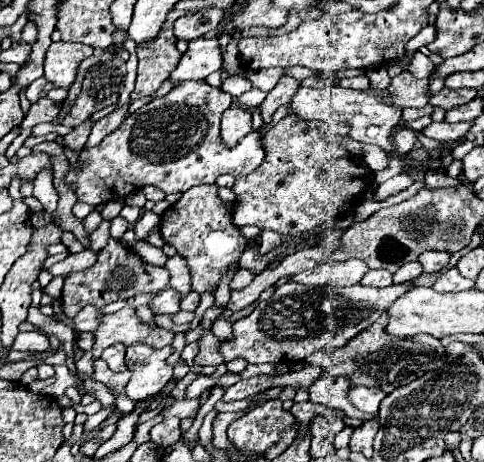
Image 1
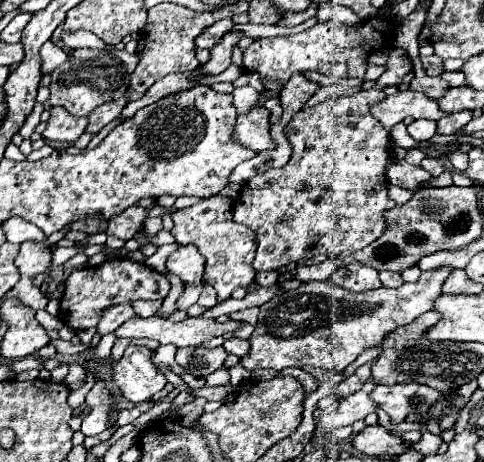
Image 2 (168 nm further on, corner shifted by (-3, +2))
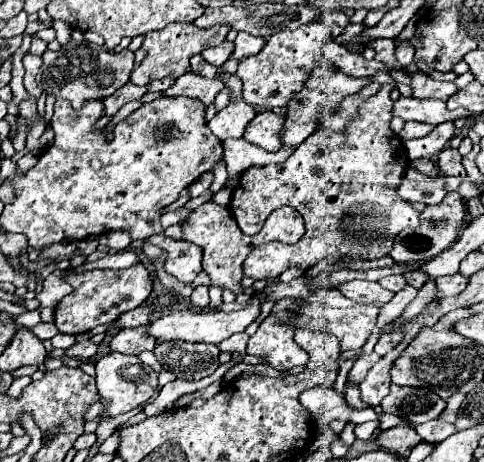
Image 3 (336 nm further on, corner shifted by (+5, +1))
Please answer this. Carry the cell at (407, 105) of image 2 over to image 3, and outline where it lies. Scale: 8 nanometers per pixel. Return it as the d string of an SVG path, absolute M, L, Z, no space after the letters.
M400 96L394 102L392 116L398 116L402 120L416 120L416 122L426 122L432 126L438 126L440 122L456 120L456 118L468 118L468 110L448 110L442 100L422 100L414 96Z

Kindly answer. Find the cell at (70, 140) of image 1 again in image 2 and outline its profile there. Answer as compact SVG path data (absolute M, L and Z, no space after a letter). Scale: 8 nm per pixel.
M128 95L126 97L122 97L122 99L118 99L118 101L110 101L108 105L100 105L100 107L96 107L92 113L90 113L90 123L88 123L88 127L86 127L86 131L88 133L98 133L102 127L106 127L110 121L114 121L114 119L118 119L120 117L120 113L122 113L122 109L124 109L124 105L128 103Z

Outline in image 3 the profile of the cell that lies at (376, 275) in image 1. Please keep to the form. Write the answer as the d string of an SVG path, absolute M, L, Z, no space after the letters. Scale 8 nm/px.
M386 276L386 278L382 278L382 280L378 280L378 284L380 286L384 286L384 288L388 288L388 290L392 290L392 292L398 292L398 290L402 290L404 286L406 286L406 280L404 280L404 276Z

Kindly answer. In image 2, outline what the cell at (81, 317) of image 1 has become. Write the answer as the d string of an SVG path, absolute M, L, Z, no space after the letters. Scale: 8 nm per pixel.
M120 303L120 305L114 305L110 309L104 311L104 315L100 317L100 323L98 323L98 333L100 335L108 335L112 331L116 331L120 327L120 323L128 321L136 317L134 309L132 309L132 303Z

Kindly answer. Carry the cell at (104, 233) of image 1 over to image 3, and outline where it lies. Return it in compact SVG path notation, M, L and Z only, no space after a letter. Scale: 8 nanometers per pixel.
M106 232L106 234L102 234L102 236L98 238L98 242L100 242L102 246L118 252L118 250L126 250L132 240L130 240L128 232Z

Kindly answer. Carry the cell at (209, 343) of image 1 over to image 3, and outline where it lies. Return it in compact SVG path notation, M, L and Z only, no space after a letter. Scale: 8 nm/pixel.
M162 342L154 348L164 370L174 372L182 380L200 380L214 374L218 364L218 346L192 342Z

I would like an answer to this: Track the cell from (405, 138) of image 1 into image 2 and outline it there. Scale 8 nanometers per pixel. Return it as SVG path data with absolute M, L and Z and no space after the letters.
M416 119L414 123L408 125L408 133L410 133L410 137L414 137L416 141L428 141L432 135L436 135L436 121Z

